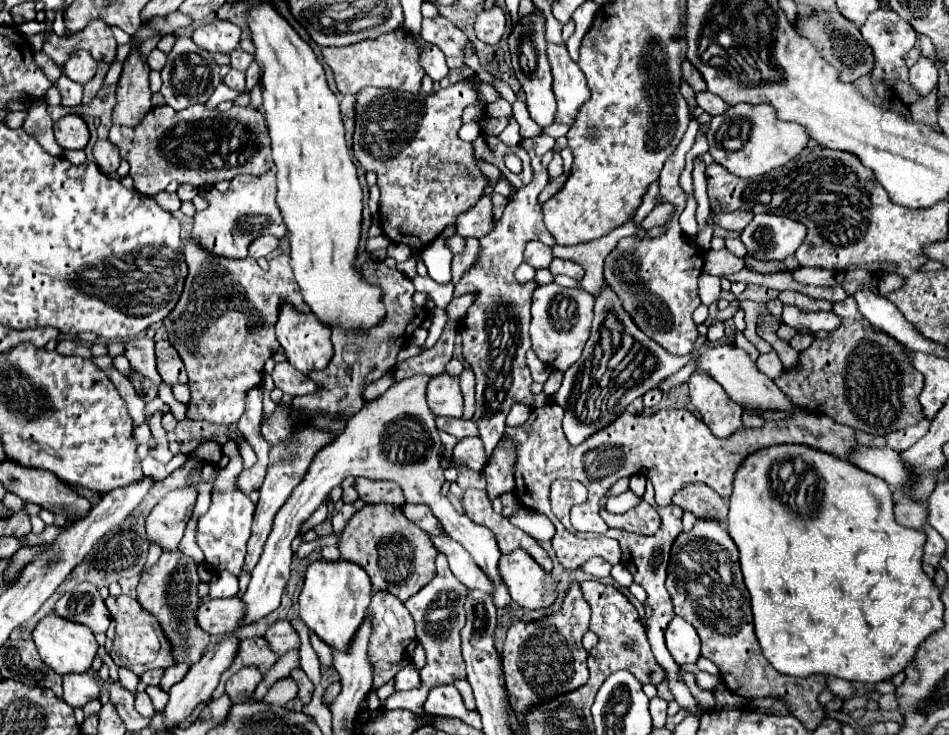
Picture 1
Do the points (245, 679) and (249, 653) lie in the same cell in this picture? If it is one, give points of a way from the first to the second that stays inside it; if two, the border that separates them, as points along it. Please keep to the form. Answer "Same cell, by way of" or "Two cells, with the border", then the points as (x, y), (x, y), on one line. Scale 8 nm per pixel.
Two cells, with the border (223, 690), (229, 677), (247, 667), (258, 668), (263, 679)

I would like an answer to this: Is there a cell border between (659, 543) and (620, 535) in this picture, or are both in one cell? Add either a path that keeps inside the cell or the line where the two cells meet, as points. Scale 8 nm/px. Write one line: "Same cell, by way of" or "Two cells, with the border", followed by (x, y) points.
Same cell, by way of (631, 544)

